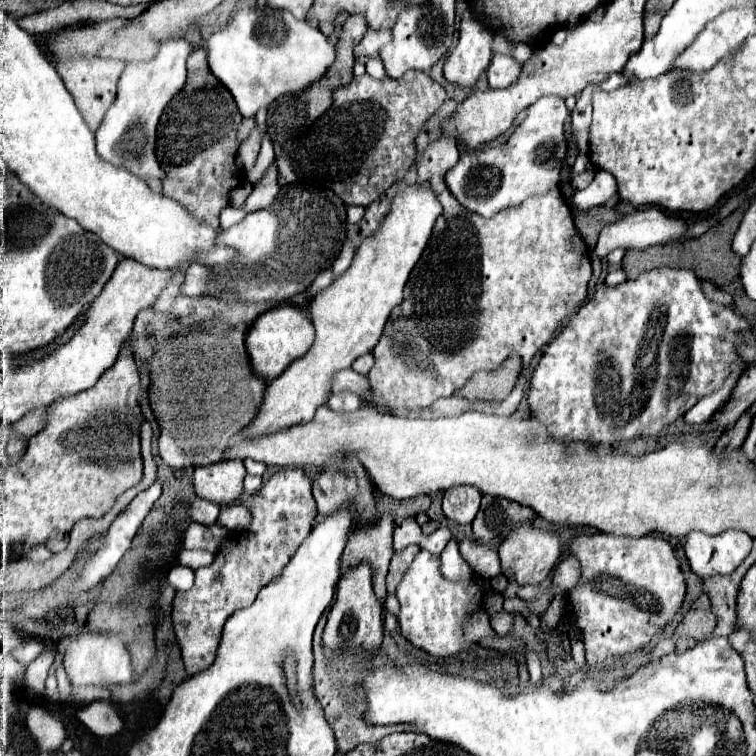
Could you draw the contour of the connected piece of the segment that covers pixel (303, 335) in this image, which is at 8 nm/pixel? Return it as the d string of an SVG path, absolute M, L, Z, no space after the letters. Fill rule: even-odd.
M280 305L262 313L246 333L246 349L254 373L266 377L266 381L276 379L292 361L300 359L314 343L314 325L308 321L300 309L294 305Z

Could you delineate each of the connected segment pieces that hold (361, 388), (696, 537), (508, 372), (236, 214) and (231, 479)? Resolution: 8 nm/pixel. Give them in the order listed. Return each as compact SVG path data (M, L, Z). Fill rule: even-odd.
M344 369L334 377L334 383L332 383L332 393L342 393L342 391L356 393L364 401L370 391L370 385L364 375L356 373L354 369Z
M692 531L686 535L684 549L698 577L730 575L750 553L752 537L742 531L726 531L716 537Z
M512 355L498 369L490 373L488 371L474 373L474 377L458 391L458 395L480 401L502 401L514 389L520 369L522 369L520 357Z
M226 207L226 209L222 209L222 213L220 213L220 227L222 227L222 229L228 229L228 227L232 227L234 223L242 221L242 219L244 219L244 215L246 215L246 211L244 211L244 209Z
M220 461L206 467L196 467L194 487L200 499L216 505L226 505L242 495L242 479L246 469L242 461Z

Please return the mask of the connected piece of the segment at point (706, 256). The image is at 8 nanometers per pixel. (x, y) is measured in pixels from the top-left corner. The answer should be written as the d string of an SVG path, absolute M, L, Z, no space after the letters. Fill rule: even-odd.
M744 207L736 209L732 215L722 219L718 225L708 229L704 235L696 239L688 239L686 243L676 243L676 245L654 245L650 249L638 251L638 249L626 249L626 255L622 259L622 267L628 275L628 279L636 279L644 271L650 269L660 269L660 267L680 267L680 269L690 269L694 271L700 279L712 281L714 285L728 285L740 275L740 257L732 251L730 243L732 237L740 225L740 219L744 217Z

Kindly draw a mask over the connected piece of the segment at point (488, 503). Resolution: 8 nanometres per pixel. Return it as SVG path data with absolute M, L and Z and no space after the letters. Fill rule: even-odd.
M484 495L482 497L482 507L472 521L474 537L480 543L490 543L494 539L506 539L510 529L516 529L518 525L524 525L538 515L524 505L518 505L516 501L504 499L504 497L494 497L494 495Z

